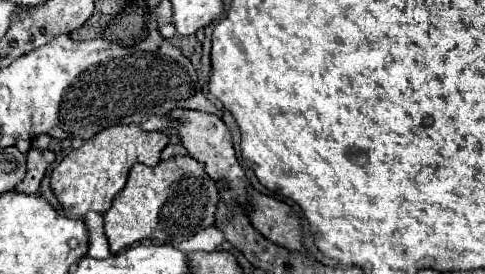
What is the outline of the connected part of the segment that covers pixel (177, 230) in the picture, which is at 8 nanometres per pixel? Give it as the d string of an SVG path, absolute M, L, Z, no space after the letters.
M175 155L159 161L155 167L135 163L129 171L127 185L113 199L111 209L103 213L111 253L115 255L133 243L155 237L157 243L179 245L193 233L213 225L217 197L215 181L205 173L205 165L191 155Z

